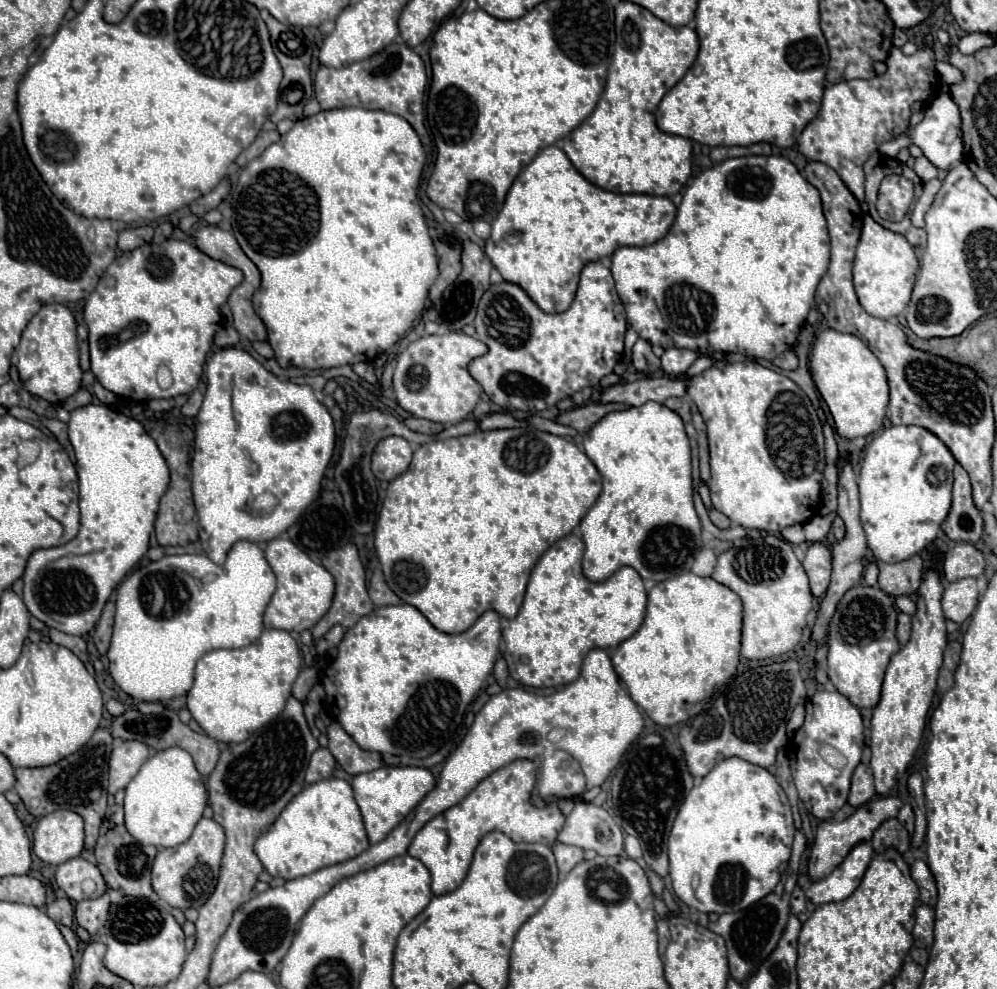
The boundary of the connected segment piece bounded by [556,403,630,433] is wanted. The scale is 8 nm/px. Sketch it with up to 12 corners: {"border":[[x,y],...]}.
{"border":[[628,403],[588,405],[562,413],[556,421],[588,433],[610,411],[626,411]]}

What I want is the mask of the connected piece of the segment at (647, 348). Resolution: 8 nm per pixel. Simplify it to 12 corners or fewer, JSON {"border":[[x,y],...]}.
{"border":[[638,339],[632,363],[644,375],[662,369],[652,345]]}

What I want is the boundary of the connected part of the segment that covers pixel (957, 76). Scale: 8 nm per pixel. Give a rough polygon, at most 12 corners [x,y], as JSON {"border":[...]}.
{"border":[[938,61],[936,69],[942,83],[956,85],[964,73],[952,63]]}

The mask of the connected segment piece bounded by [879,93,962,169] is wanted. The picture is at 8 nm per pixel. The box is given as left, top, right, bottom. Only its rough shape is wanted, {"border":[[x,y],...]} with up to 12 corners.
{"border":[[938,95],[924,119],[880,145],[890,158],[910,143],[936,169],[962,159],[960,111]]}

